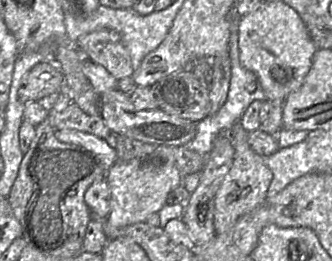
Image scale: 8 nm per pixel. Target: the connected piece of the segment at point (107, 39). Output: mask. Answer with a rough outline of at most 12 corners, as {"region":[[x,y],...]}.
{"region":[[109,28],[80,37],[76,49],[116,79],[133,68],[120,34]]}

